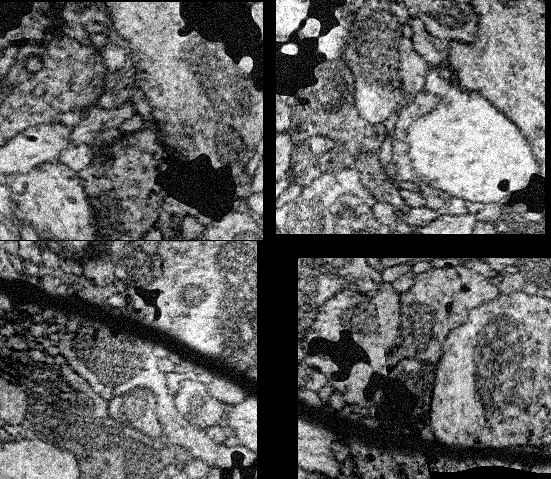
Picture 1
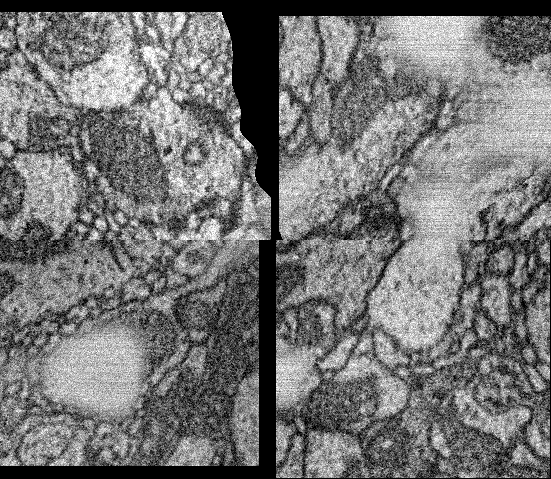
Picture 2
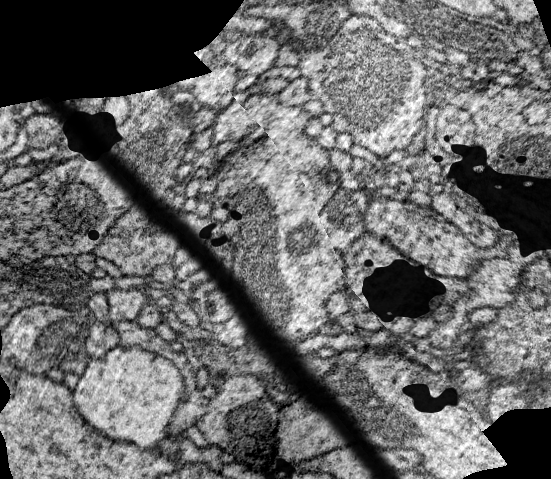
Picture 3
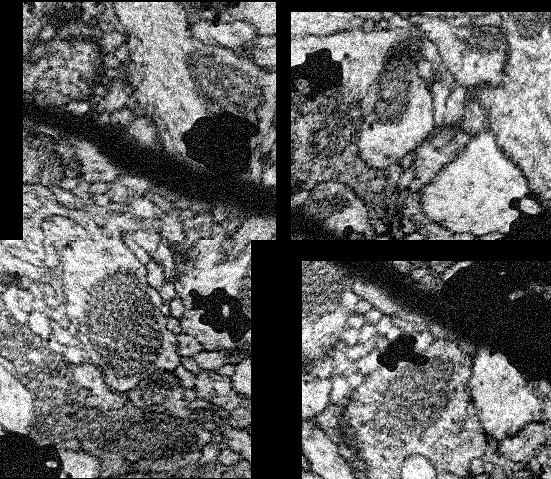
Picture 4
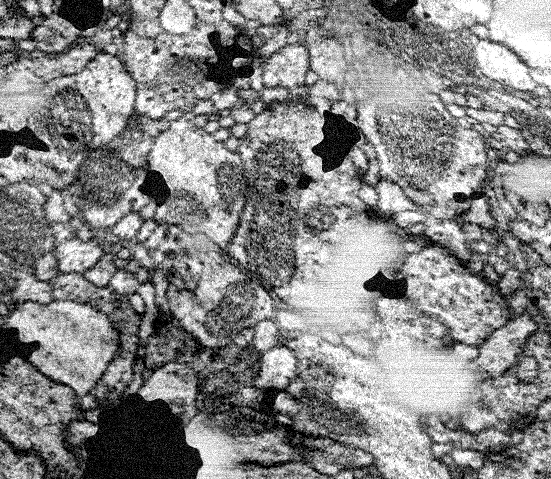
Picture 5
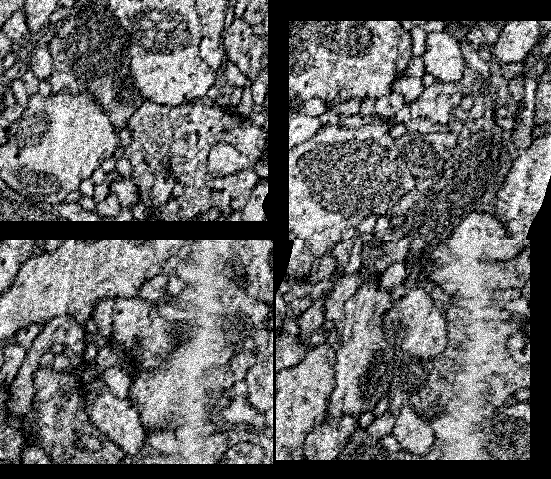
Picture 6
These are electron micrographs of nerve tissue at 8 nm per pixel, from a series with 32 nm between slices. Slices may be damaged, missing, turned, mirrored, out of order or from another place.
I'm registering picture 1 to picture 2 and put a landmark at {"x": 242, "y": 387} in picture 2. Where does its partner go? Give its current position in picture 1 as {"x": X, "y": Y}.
{"x": 68, "y": 454}

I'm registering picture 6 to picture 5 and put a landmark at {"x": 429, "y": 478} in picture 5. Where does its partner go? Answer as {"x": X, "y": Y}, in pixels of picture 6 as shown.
{"x": 4, "y": 315}

